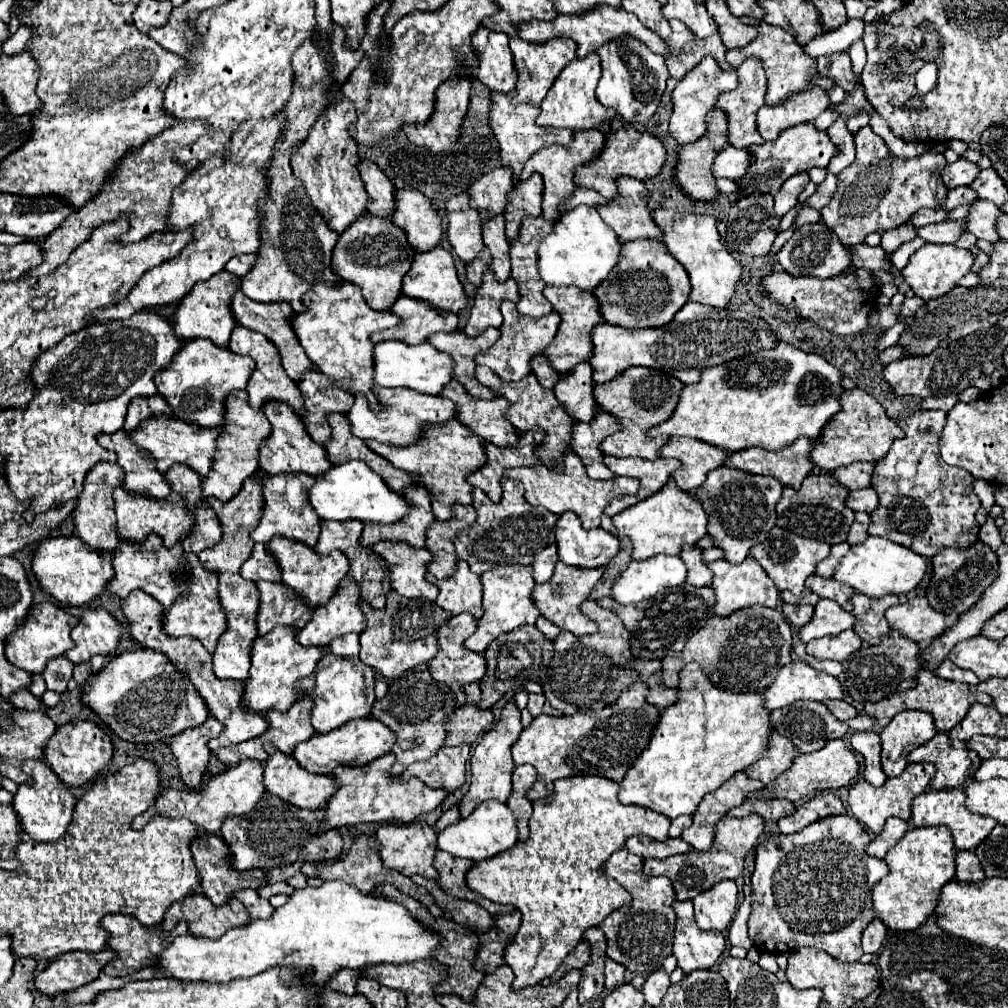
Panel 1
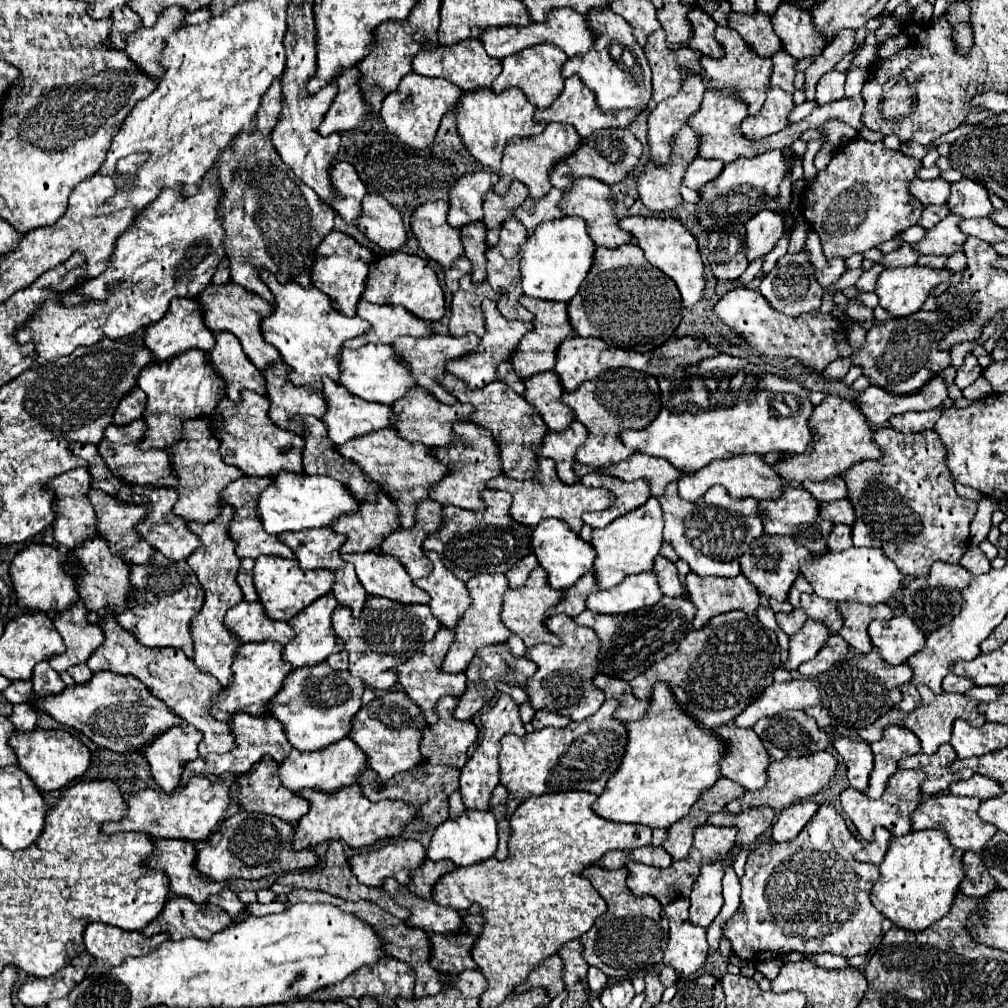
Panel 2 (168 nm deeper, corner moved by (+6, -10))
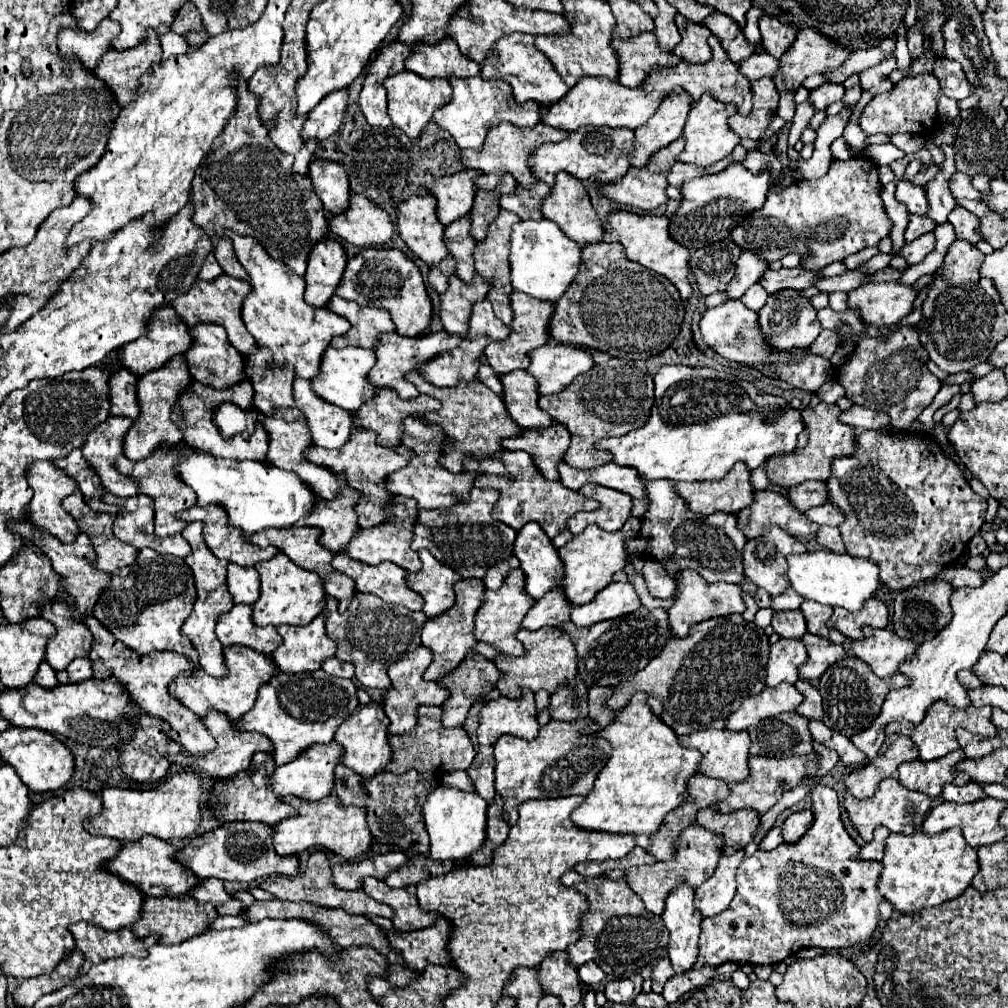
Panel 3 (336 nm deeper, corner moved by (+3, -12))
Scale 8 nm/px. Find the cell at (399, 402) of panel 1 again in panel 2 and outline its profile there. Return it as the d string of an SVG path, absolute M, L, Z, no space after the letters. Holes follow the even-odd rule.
M322 378L322 382L324 382L324 396L328 400L328 414L322 418L322 422L326 424L328 434L336 446L340 446L348 440L354 440L362 434L372 434L374 430L394 426L394 420L398 418L398 414L392 410L392 406L382 406L378 402L366 402L366 400L350 394L350 390L346 390L344 386L340 386L338 382L334 382L330 378Z

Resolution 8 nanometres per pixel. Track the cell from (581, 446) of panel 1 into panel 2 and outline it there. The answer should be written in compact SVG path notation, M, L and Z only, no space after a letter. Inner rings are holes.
M574 420L568 430L562 432L548 432L542 444L536 448L538 456L548 456L556 462L558 478L566 484L576 484L578 478L574 474L574 454L586 442L586 426Z

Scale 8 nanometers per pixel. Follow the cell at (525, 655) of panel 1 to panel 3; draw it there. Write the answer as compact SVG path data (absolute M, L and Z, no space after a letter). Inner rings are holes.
M473 656L465 658L449 676L443 676L443 680L437 680L443 688L449 690L449 698L441 704L443 728L461 726L469 708L487 692L495 688L495 682L499 680L501 672L497 666L483 658Z

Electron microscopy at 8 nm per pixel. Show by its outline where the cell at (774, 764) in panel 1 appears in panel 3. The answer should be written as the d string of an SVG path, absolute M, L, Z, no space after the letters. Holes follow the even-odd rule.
M715 728L697 730L697 732L691 732L689 736L681 736L681 738L679 738L679 744L681 744L683 748L697 748L697 750L701 752L703 760L701 760L699 774L703 774L703 776L719 778L719 780L725 780L727 784L737 784L737 782L741 782L741 780L747 780L747 776L749 776L747 758L749 758L751 740L749 740L749 734L747 734L745 730L743 730L743 732L715 730Z

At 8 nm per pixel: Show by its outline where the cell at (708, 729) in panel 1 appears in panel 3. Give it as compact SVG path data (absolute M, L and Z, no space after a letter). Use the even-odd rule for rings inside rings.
M637 692L597 736L609 740L613 754L583 804L571 812L573 824L581 830L651 836L665 814L687 798L687 780L697 774L701 754L679 746L673 730L653 716L645 692Z

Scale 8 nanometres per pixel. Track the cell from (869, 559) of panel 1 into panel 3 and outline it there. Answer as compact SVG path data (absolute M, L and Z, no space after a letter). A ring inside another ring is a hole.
M811 550L805 554L787 556L789 582L805 600L815 600L827 606L841 606L849 612L857 612L867 598L881 586L879 568L871 560L853 558L847 554L835 554L829 550Z

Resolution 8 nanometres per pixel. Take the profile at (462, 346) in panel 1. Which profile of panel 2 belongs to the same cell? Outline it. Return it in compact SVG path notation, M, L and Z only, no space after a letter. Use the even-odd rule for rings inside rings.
M434 334L434 336L426 336L426 338L398 338L398 342L392 344L392 348L408 362L410 370L412 370L412 376L414 380L424 386L436 400L444 402L444 404L454 404L456 398L448 392L448 390L442 390L442 384L438 382L438 374L446 374L446 362L450 360L458 360L470 352L474 352L478 348L478 336L476 334L464 334L460 338L454 338L454 336L440 336L440 334Z

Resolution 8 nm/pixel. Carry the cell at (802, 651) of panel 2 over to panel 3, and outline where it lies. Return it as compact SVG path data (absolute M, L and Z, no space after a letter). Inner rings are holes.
M777 640L771 646L769 664L765 668L765 686L777 686L781 682L795 684L799 680L797 668L807 660L807 652L801 640Z

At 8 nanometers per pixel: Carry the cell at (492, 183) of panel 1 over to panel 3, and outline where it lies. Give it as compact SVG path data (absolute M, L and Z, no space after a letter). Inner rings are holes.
M461 170L451 176L443 176L433 184L433 198L437 200L437 220L447 226L453 220L467 216L473 208L473 180L479 176L475 170Z

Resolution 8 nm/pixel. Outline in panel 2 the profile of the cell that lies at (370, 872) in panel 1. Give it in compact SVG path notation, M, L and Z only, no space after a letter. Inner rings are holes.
M332 840L330 846L328 846L328 852L326 852L326 858L322 862L322 866L318 866L316 870L302 870L302 872L294 872L294 874L284 874L278 878L280 884L288 884L288 886L294 886L294 888L306 888L306 890L322 890L322 892L328 892L328 894L334 894L334 896L340 896L344 900L350 900L350 902L356 902L358 898L360 900L370 900L370 902L376 902L378 906L382 906L386 912L394 914L396 918L402 918L402 920L408 920L410 918L410 910L398 906L382 888L372 888L372 886L362 886L358 882L358 878L354 878L350 866L348 866L348 856L342 848L342 842L338 840Z

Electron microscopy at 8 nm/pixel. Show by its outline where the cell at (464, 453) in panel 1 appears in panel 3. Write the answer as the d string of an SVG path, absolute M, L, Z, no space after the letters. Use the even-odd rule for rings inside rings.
M357 428L357 432L353 432L349 444L345 444L345 448L337 448L337 450L327 450L327 448L317 448L317 446L309 446L305 450L305 460L317 464L317 466L325 466L329 468L333 474L345 474L347 486L351 486L353 490L361 492L361 500L357 502L357 524L361 528L371 528L379 522L383 522L389 516L389 506L385 504L391 494L385 490L385 478L407 466L409 458L413 456L413 452L405 446L397 446L397 448L383 448L375 442L375 432L367 430L367 428Z

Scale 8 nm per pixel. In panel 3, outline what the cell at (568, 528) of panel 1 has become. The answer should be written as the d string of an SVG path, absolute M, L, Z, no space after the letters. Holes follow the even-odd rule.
M529 522L517 532L513 554L519 558L519 568L525 572L525 592L529 592L529 596L541 598L561 584L563 564L557 556L557 548L537 522Z

